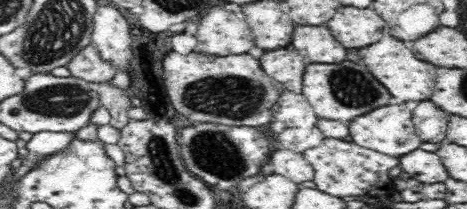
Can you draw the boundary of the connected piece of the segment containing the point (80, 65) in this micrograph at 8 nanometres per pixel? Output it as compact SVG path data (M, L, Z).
M85 46L67 65L71 76L75 76L94 85L109 82L115 75L115 66L97 56L95 46Z

